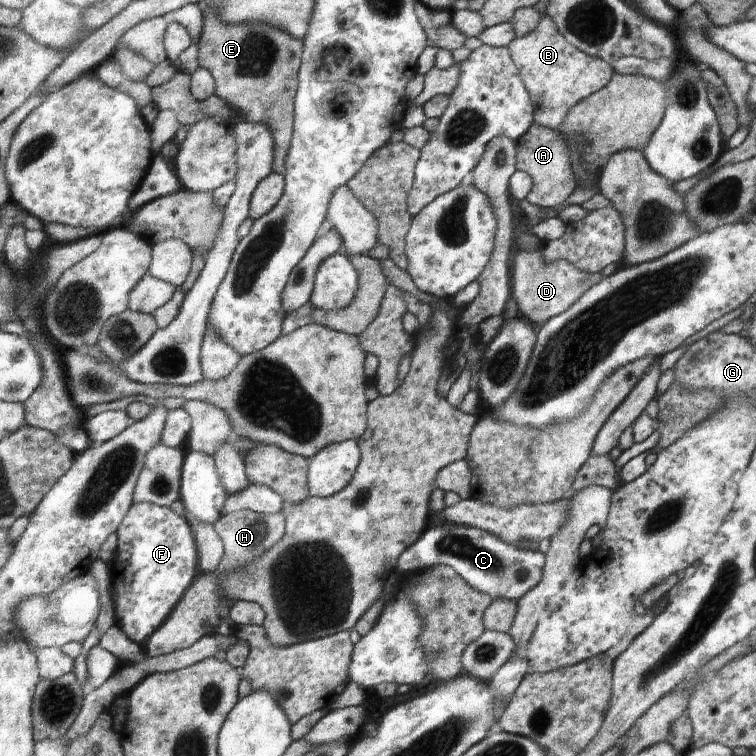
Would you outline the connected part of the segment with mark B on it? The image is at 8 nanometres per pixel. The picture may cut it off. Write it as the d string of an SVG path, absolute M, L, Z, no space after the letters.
M545 14L541 15L534 31L528 32L525 36L515 37L507 48L511 52L511 60L518 66L523 81L526 82L526 88L530 91L530 97L534 103L534 124L550 128L552 131L558 132L558 134L560 134L569 113L582 100L605 88L615 74L614 68L608 65L606 61L582 53L578 48L568 44L563 34L556 29L553 18Z

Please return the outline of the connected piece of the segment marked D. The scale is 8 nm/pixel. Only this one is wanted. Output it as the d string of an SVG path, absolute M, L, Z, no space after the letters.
M540 240L536 251L517 252L513 277L513 295L515 296L513 311L525 315L533 324L545 324L568 311L589 290L602 281L602 273L586 273L572 267L568 262L548 263L541 254Z

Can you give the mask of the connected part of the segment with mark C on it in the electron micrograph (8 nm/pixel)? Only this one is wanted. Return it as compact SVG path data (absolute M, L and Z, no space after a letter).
M442 523L433 525L423 538L409 547L399 560L397 571L408 575L444 564L455 569L467 584L494 599L513 599L518 602L543 579L545 555L538 550L512 547L491 533L468 527Z

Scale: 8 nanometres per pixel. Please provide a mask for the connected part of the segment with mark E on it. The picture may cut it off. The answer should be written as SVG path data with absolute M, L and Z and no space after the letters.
M208 5L206 8L202 7L203 12L203 28L200 32L199 38L197 39L197 46L199 47L199 52L197 55L197 62L200 67L206 68L211 76L215 80L215 94L218 97L224 97L234 108L236 112L236 120L244 121L254 121L265 123L269 130L272 132L275 141L275 160L273 163L273 172L280 173L285 177L285 164L287 159L287 151L291 147L292 136L294 135L294 121L295 121L295 95L299 85L298 75L299 68L302 66L302 55L303 55L303 42L298 37L292 37L290 33L284 29L280 29L276 25L271 25L266 21L255 21L255 22L240 22L240 23L227 23L223 21L217 10L212 6Z

